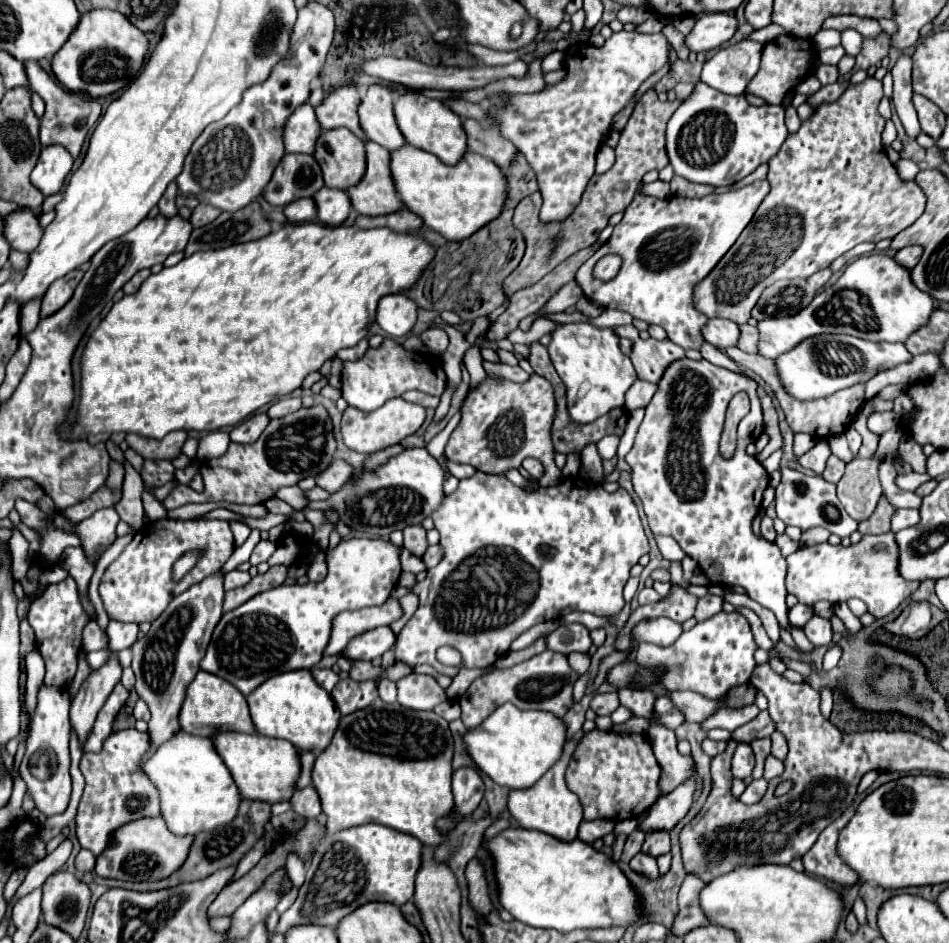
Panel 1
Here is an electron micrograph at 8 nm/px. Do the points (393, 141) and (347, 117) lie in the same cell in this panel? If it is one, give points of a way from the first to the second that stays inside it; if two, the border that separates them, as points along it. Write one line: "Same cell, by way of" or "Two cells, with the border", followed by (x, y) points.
Two cells, with the border (363, 90), (361, 104), (360, 107), (357, 107), (357, 113), (360, 117), (361, 129), (364, 130), (366, 136), (369, 138), (369, 141)

